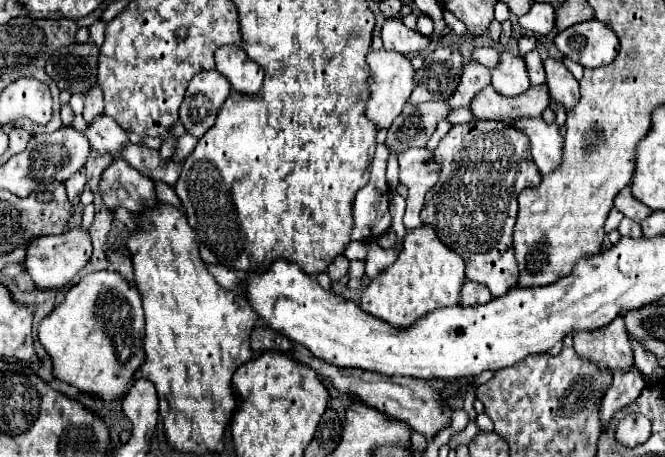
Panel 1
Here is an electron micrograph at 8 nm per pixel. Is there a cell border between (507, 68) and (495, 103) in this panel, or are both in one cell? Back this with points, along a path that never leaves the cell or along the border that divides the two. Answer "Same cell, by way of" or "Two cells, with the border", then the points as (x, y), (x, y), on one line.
Two cells, with the border (491, 84), (494, 86), (494, 89), (498, 91), (498, 93), (501, 93), (502, 95), (508, 97), (513, 97), (517, 94), (522, 94), (531, 86)

